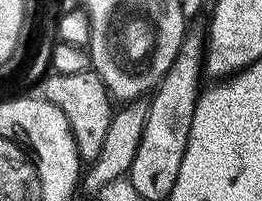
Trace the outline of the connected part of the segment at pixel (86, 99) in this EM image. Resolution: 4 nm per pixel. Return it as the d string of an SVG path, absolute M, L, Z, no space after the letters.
M92 69L83 72L46 74L46 78L41 82L40 97L59 108L67 118L81 162L85 164L94 162L99 156L99 150L103 148L103 136L107 132L107 124L115 113L114 103L109 97L108 90L105 89L103 80L98 74L93 73Z

